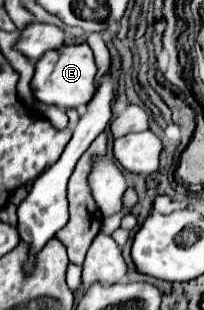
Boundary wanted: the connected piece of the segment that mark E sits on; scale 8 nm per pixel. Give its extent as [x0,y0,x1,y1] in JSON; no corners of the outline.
[31,43,97,109]

